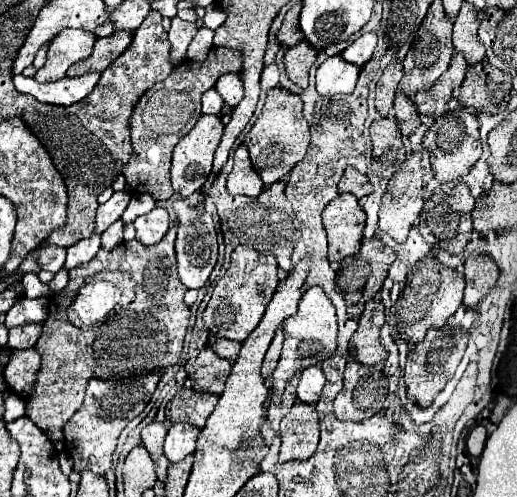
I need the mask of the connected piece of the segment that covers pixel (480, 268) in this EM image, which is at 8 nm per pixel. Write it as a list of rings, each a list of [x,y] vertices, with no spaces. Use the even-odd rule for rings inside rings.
[[[470,256],[464,264],[464,306],[476,306],[498,282],[498,266],[492,262],[490,256]]]

